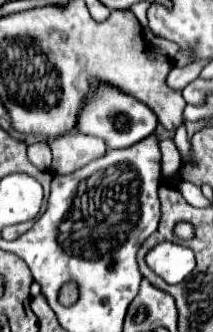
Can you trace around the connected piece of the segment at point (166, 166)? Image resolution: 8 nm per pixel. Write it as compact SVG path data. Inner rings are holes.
M169 137L161 139L161 153L163 153L163 183L177 187L177 181L171 179L171 175L179 169L181 155L179 155L173 139L169 139Z

